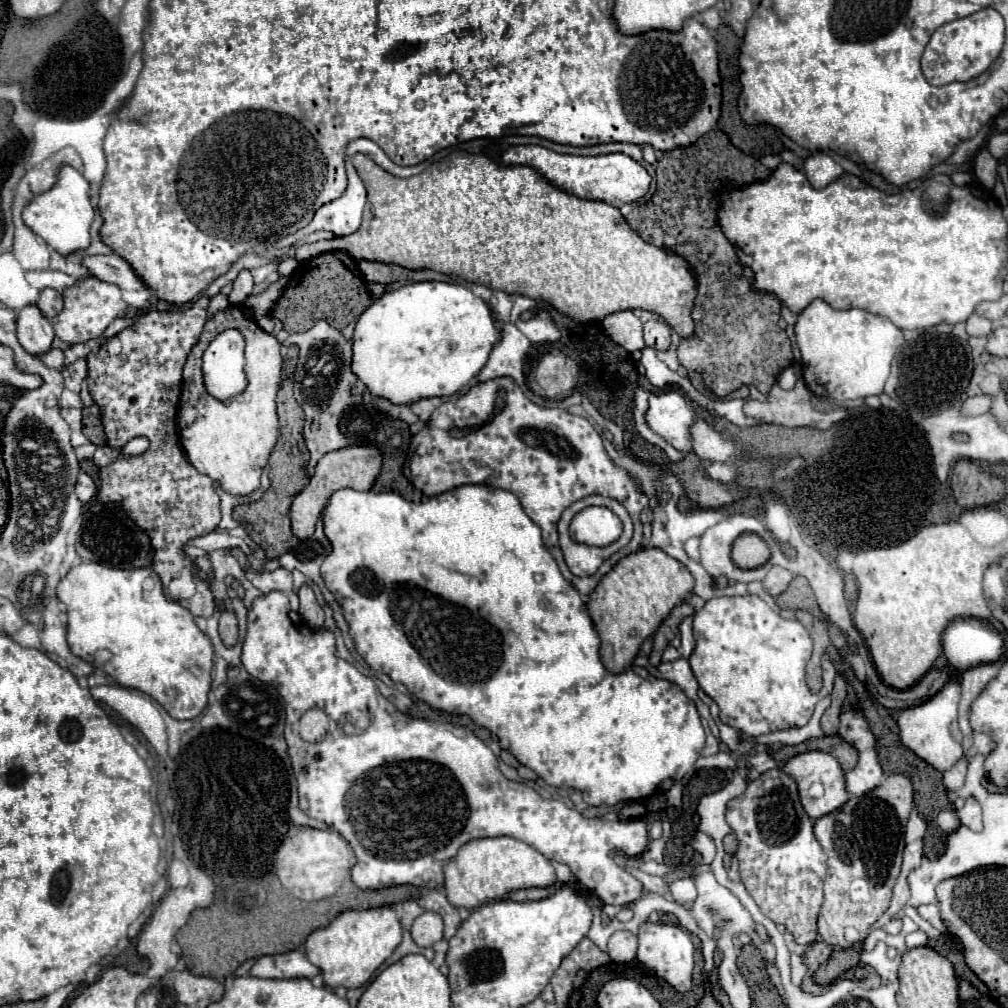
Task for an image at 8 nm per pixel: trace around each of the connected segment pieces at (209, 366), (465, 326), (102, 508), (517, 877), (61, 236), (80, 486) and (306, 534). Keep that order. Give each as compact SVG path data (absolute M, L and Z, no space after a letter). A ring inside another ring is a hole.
M227 329L203 353L203 381L209 395L229 401L245 391L245 339L239 329Z
M409 283L383 293L369 305L353 331L353 373L365 383L369 393L395 405L411 405L427 397L447 397L467 385L487 363L493 345L501 339L489 305L467 287L455 283Z
M91 501L83 511L83 525L81 525L81 543L91 551L97 563L117 569L139 569L151 567L153 563L153 547L149 535L135 525L135 521L121 509L117 503L101 503Z
M487 837L465 843L457 857L445 863L445 895L453 907L477 909L497 899L507 899L511 891L529 887L551 887L555 871L547 857L531 845L513 837Z
M69 165L61 167L59 179L49 191L37 195L23 209L25 225L35 235L43 237L45 243L49 247L53 247L55 251L59 251L63 257L67 257L67 255L71 255L79 249L87 249L91 245L89 229L91 229L91 223L93 223L93 217L95 217L95 211L93 211L91 201L89 201L89 181Z
M81 473L77 479L77 485L75 485L75 493L81 501L89 501L97 493L97 485L87 473Z
M351 445L339 451L331 451L325 453L321 457L321 461L317 463L315 475L311 477L309 485L293 499L291 505L291 527L293 527L293 535L299 539L309 539L315 533L315 525L321 517L321 511L325 509L329 497L333 495L333 491L337 489L357 489L357 491L369 491L377 479L381 471L381 451L375 445ZM373 465L375 465L375 477L373 477Z

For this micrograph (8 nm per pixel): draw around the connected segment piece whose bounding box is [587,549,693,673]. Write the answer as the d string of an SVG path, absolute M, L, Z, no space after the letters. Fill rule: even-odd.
M639 549L621 559L595 587L589 597L589 615L601 637L601 661L609 673L631 667L641 643L657 631L671 609L693 591L693 575L677 559L661 549ZM635 631L635 635L631 635Z

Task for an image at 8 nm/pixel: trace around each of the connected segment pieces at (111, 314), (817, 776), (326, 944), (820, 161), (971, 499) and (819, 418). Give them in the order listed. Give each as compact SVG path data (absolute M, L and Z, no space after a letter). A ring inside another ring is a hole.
M97 277L79 279L77 285L71 285L69 289L65 289L63 299L65 299L65 307L63 307L63 311L57 317L51 319L51 323L53 323L55 335L61 341L69 343L69 345L85 343L89 339L97 339L99 335L103 335L103 331L109 327L109 323L115 317L119 317L119 313L123 313L129 307L123 301L121 289L117 285L101 281Z
M807 751L807 753L795 755L793 759L789 759L785 763L783 771L797 781L801 803L803 803L803 807L805 807L805 811L807 811L807 815L811 819L819 819L819 817L835 811L835 809L843 807L847 803L847 799L849 799L849 793L845 789L845 773L841 769L839 761L835 757L831 757L829 753L823 753L823 751ZM813 785L821 785L823 787L823 793L821 795L815 795L815 791L811 791Z
M377 907L365 911L345 911L327 927L313 931L305 941L305 957L321 969L323 983L331 989L355 989L365 985L379 965L391 957L401 943L401 923L393 907Z
M813 153L805 159L805 175L815 189L823 189L825 185L833 183L841 173L845 173L827 153Z
M971 461L957 463L951 481L957 483L957 487L953 485L953 495L963 509L987 507L1003 499L1003 481L981 471Z
M801 379L791 391L783 391L779 385L773 385L767 393L767 403L747 399L745 413L749 413L749 417L757 417L757 421L763 423L775 423L783 427L807 425L815 429L829 429L833 423L841 421L847 415L843 409L827 413L815 411L809 403L809 389Z

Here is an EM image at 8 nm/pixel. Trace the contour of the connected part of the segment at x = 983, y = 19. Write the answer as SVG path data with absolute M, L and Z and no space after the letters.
M985 7L969 17L955 19L941 25L925 47L921 57L921 71L931 85L947 85L953 81L971 81L985 73L999 57L1005 43L1005 21L993 7Z

